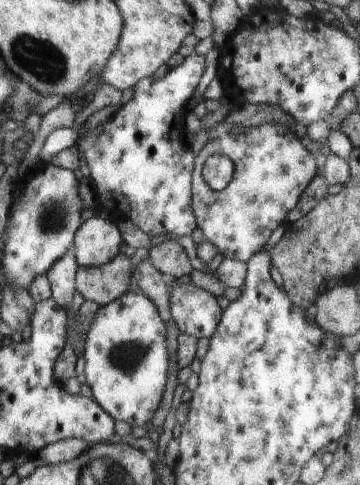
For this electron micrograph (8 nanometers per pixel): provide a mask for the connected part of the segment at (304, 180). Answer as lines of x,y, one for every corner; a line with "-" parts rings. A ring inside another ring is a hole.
262,123
239,135
226,133
212,139
198,153
197,165
194,167
193,213
196,215
196,225
203,231
203,238
221,250
222,256
246,262
268,243
272,231
284,221
286,213
296,207
300,195
314,179
316,169
314,155
304,149
300,137
284,123
-
210,155
226,155
234,163
232,182
222,191
212,191
202,178
202,167

